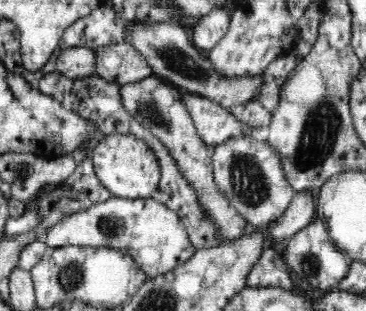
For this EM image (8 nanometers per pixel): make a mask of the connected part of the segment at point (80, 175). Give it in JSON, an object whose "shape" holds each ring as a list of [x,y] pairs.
{"shape":[[[88,150],[87,157],[76,164],[76,169],[71,173],[71,177],[64,184],[72,186],[72,189],[84,193],[91,202],[98,203],[106,201],[112,197],[112,193],[98,180],[93,168],[93,161]]]}

